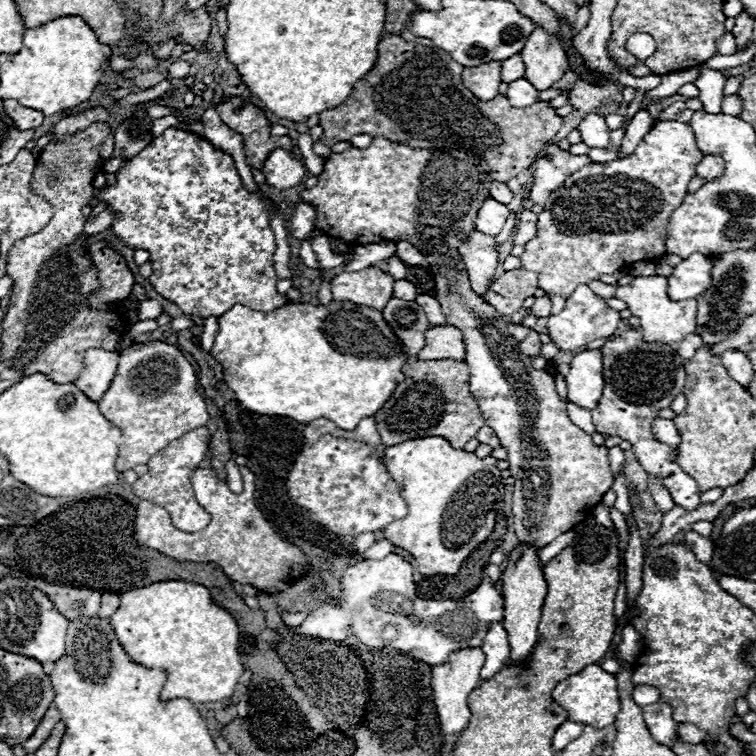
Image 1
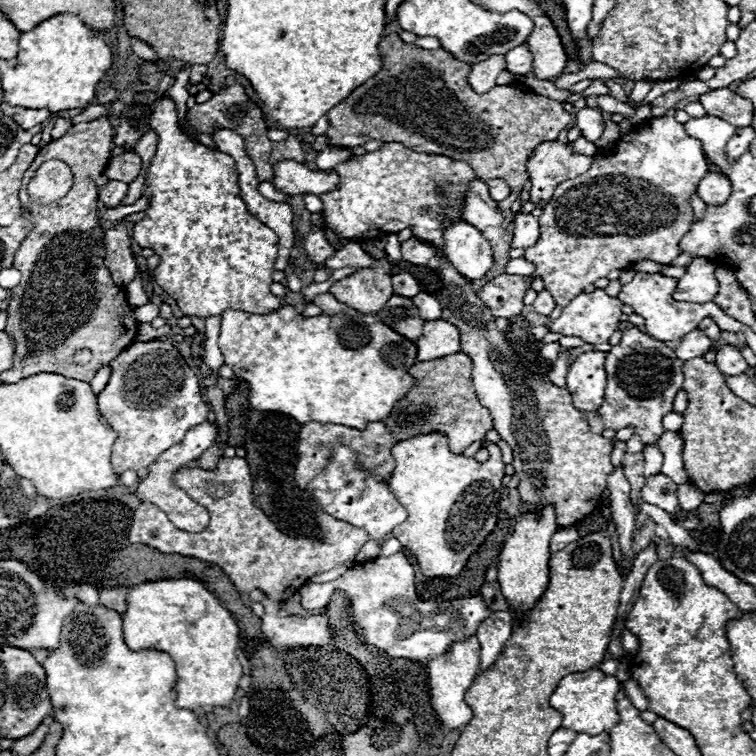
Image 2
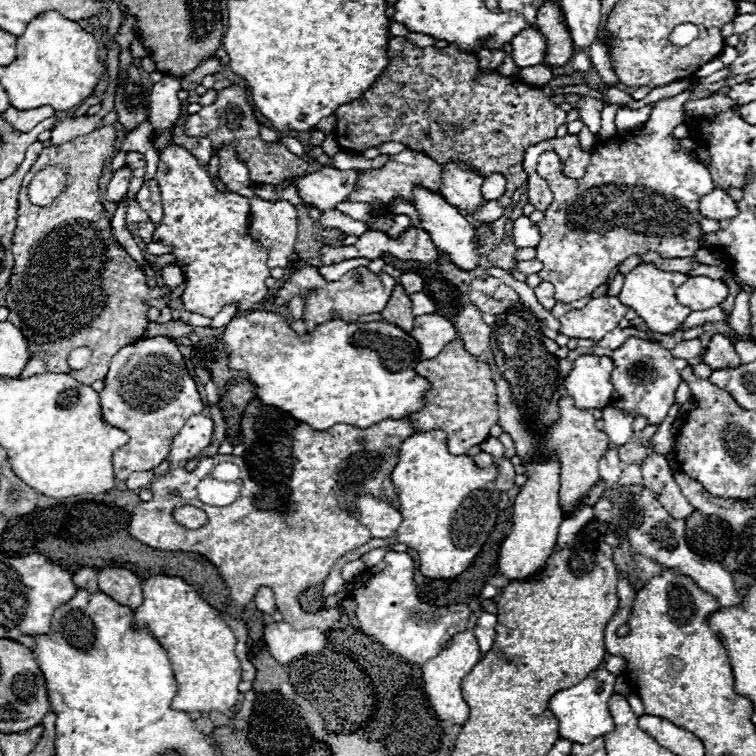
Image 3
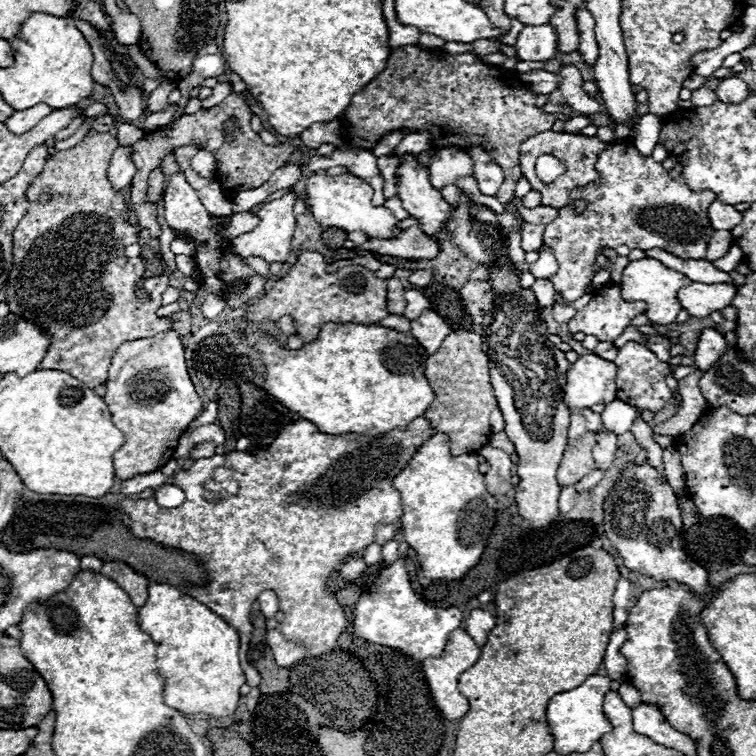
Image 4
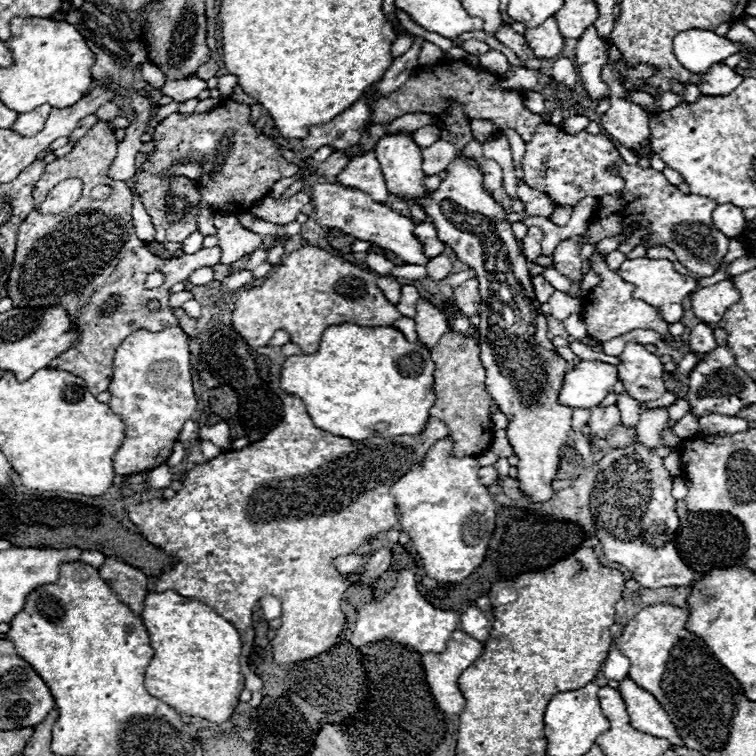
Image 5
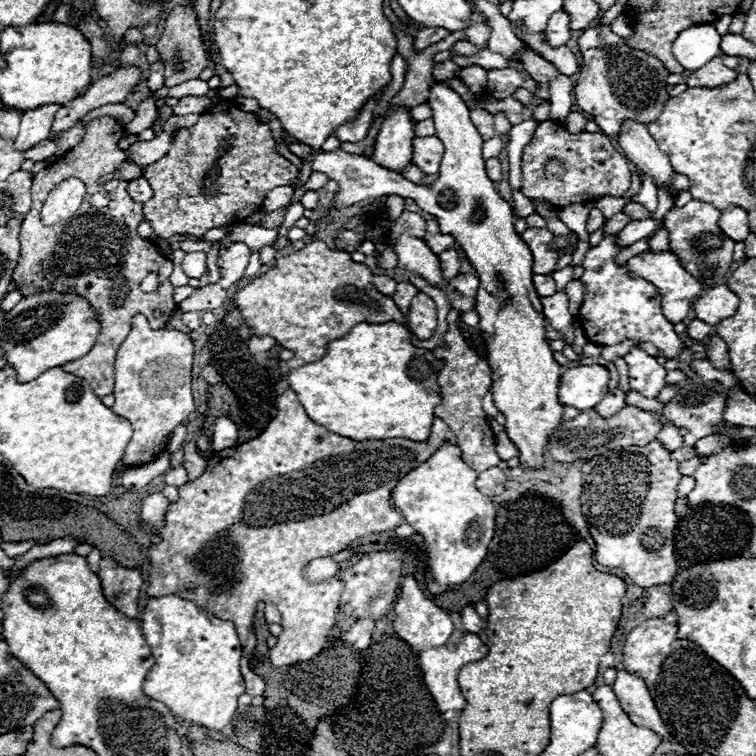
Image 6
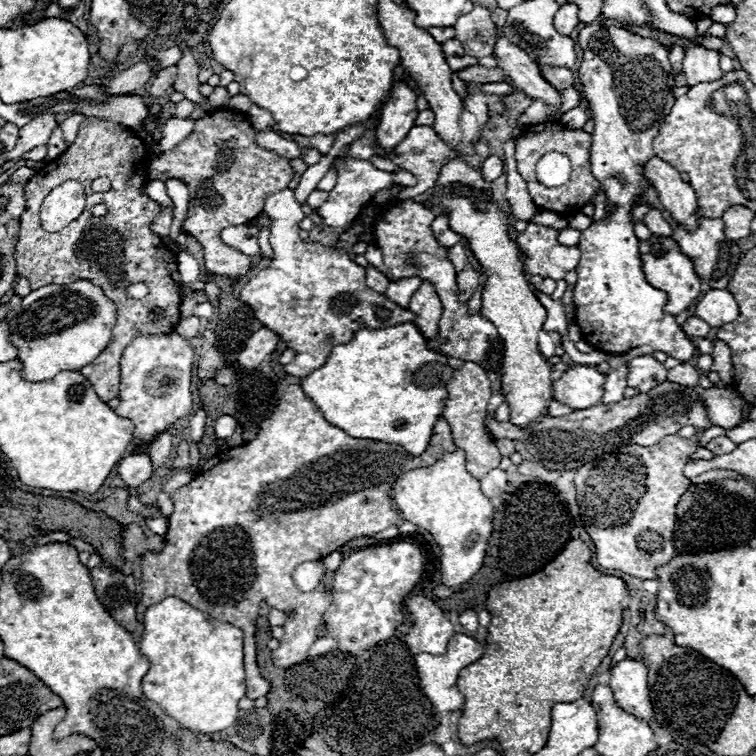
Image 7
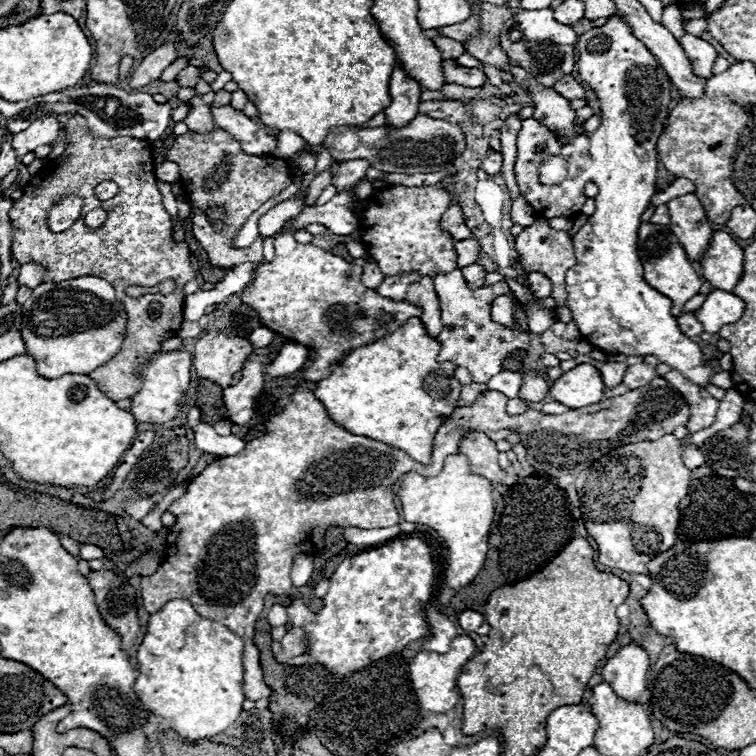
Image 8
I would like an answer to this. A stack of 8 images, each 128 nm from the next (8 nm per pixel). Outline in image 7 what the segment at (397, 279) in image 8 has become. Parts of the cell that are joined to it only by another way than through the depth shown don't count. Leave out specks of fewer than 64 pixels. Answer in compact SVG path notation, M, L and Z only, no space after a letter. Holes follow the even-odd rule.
M418 276L402 278L402 280L392 280L390 286L388 286L388 292L384 292L384 296L388 296L392 302L396 302L402 308L408 308L410 298L418 290L420 284L422 284L422 280Z

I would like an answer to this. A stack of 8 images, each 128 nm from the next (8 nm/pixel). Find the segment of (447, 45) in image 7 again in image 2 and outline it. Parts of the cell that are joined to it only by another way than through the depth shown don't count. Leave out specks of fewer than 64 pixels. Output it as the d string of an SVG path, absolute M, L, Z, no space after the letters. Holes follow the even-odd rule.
M490 56L488 60L474 64L468 74L468 84L476 94L488 92L496 86L496 78L504 70L504 56Z

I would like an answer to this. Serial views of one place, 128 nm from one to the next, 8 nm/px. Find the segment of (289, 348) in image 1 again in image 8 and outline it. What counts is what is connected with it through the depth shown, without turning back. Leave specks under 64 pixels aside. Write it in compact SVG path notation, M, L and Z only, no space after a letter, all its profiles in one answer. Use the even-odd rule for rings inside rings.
M410 318L404 326L394 330L392 334L366 344L364 348L356 348L348 352L342 362L338 362L332 368L332 376L318 380L314 394L324 402L324 408L328 410L328 416L344 426L348 432L356 436L376 438L384 444L396 446L404 450L408 456L412 456L416 462L428 464L432 454L432 444L438 428L442 422L456 410L456 400L460 398L462 384L454 378L456 364L454 362L438 362L440 354L440 342L436 338L430 338L420 324L420 318Z

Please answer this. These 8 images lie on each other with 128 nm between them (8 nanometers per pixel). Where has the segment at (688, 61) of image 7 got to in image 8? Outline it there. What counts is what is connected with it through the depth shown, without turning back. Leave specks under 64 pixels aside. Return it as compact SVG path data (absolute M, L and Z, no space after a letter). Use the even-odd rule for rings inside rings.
M684 34L680 40L680 46L684 48L690 64L692 64L692 72L694 76L704 76L704 78L712 78L712 68L714 62L718 58L718 52L702 38L696 38L692 34Z

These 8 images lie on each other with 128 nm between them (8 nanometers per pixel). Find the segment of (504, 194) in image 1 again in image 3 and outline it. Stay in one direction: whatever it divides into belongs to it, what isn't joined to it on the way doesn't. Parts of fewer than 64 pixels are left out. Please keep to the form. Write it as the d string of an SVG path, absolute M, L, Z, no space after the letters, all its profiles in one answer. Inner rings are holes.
M492 174L488 178L484 178L482 184L482 194L486 200L498 200L506 190L506 178L500 174Z

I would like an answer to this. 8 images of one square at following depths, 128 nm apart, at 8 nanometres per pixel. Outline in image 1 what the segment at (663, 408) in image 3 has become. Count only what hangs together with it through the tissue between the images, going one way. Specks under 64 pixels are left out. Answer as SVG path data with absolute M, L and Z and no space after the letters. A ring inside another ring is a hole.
M626 330L614 340L608 340L600 348L600 352L604 356L606 386L598 408L592 410L596 430L600 434L620 436L622 440L628 440L648 476L658 478L678 506L688 512L696 510L700 506L700 492L696 482L688 474L684 474L676 462L670 460L670 446L658 442L652 434L652 420L662 408L670 406L670 402L684 388L684 360L668 344L646 344L638 330Z

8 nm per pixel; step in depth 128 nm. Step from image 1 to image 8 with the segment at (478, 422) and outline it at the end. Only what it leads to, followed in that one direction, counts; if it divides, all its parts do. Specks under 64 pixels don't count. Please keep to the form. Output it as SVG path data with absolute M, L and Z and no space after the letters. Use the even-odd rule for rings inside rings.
M478 382L462 386L462 394L458 398L458 406L470 406L470 404L474 404L482 396L484 390L488 390L488 386L486 384L478 384ZM470 432L460 440L460 452L468 458L470 470L488 478L490 482L498 482L506 476L506 472L498 466L498 450L496 442L492 442L482 432Z

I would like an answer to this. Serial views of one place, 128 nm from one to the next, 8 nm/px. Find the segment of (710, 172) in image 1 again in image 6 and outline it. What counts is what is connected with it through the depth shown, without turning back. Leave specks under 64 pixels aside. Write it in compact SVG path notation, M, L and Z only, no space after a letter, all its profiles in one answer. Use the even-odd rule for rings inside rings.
M728 206L722 210L718 226L726 236L730 236L734 242L744 242L750 234L748 226L748 212L738 206Z

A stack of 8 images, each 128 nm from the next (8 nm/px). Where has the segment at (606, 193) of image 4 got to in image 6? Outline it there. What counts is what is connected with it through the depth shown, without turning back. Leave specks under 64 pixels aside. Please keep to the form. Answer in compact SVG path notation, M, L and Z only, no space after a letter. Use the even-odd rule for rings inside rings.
M690 200L682 208L672 206L664 216L664 228L670 234L670 250L676 252L680 264L684 264L684 268L692 276L696 276L696 280L700 280L704 286L716 286L732 266L736 242L724 236L718 226L718 218L720 210L702 200ZM568 264L566 268L562 268L561 270L558 270L558 272L554 272L554 274L552 274L552 278L554 279L556 288L558 288L558 290L562 290L562 288L564 288L564 284L566 284L568 280L572 280L572 274L574 274L574 266L572 266L572 264Z

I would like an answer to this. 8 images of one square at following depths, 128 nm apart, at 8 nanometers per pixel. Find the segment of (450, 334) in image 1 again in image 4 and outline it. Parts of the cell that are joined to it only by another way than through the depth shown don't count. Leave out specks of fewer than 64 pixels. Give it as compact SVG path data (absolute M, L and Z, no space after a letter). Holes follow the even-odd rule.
M428 310L410 322L410 334L422 344L422 348L430 356L440 348L442 340L448 334L452 334L452 328L440 314L436 314L434 310Z

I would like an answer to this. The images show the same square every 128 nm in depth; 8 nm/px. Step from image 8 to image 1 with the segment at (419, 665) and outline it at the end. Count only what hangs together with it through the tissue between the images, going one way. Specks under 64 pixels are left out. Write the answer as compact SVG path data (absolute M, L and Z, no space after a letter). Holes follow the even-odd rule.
M480 648L472 650L458 650L454 652L446 664L432 668L432 690L434 690L434 704L440 720L440 728L444 734L462 734L470 720L468 710L468 694L482 684L480 668L484 664L484 652Z

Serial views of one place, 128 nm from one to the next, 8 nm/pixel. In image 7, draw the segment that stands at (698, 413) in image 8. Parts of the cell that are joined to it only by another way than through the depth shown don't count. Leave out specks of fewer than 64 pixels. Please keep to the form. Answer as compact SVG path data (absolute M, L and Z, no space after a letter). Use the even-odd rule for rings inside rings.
M680 364L680 366L672 368L672 370L668 370L668 380L698 390L698 386L696 386L696 382L698 382L698 370L692 364ZM732 386L704 390L704 402L708 402L710 420L716 426L732 428L742 422L742 410L746 406L746 400L738 396Z

